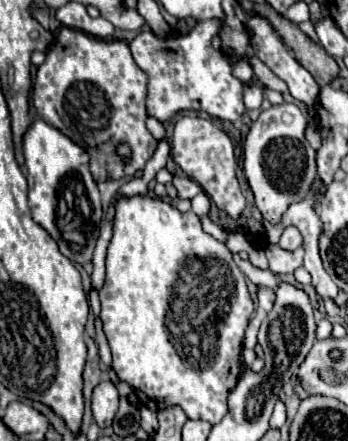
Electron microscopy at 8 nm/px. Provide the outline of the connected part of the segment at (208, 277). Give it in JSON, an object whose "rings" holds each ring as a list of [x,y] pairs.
{"rings":[[[116,195],[114,197],[114,235],[112,241],[108,245],[108,255],[106,255],[106,283],[100,289],[100,303],[102,303],[102,327],[112,351],[112,367],[118,373],[120,381],[128,383],[136,397],[140,399],[142,405],[146,405],[148,409],[160,411],[172,405],[180,405],[184,409],[184,413],[190,419],[202,419],[208,421],[212,425],[220,423],[222,417],[226,415],[228,407],[226,407],[226,399],[228,393],[234,389],[242,367],[240,367],[240,351],[242,351],[242,339],[244,339],[244,331],[248,327],[250,315],[254,313],[254,303],[250,299],[246,281],[244,281],[244,273],[236,267],[232,253],[228,251],[228,247],[220,241],[216,241],[214,237],[210,237],[208,233],[204,233],[200,219],[188,211],[188,213],[180,213],[174,205],[170,205],[164,199],[152,197],[152,195],[134,195],[134,197],[124,197],[124,195]]]}

